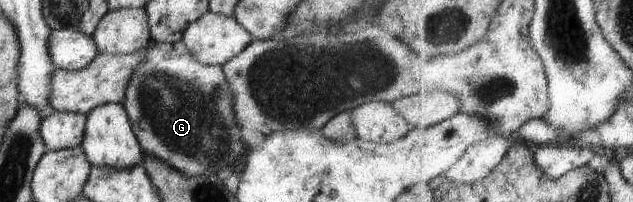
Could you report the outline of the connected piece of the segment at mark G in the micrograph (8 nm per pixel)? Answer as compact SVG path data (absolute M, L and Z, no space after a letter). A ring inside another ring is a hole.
M182 41L177 43L155 43L146 53L146 58L136 67L123 109L126 111L134 136L145 155L163 160L187 177L216 174L222 167L235 167L237 158L244 158L247 144L243 141L241 128L232 110L232 91L227 85L222 66L204 66L195 61Z

